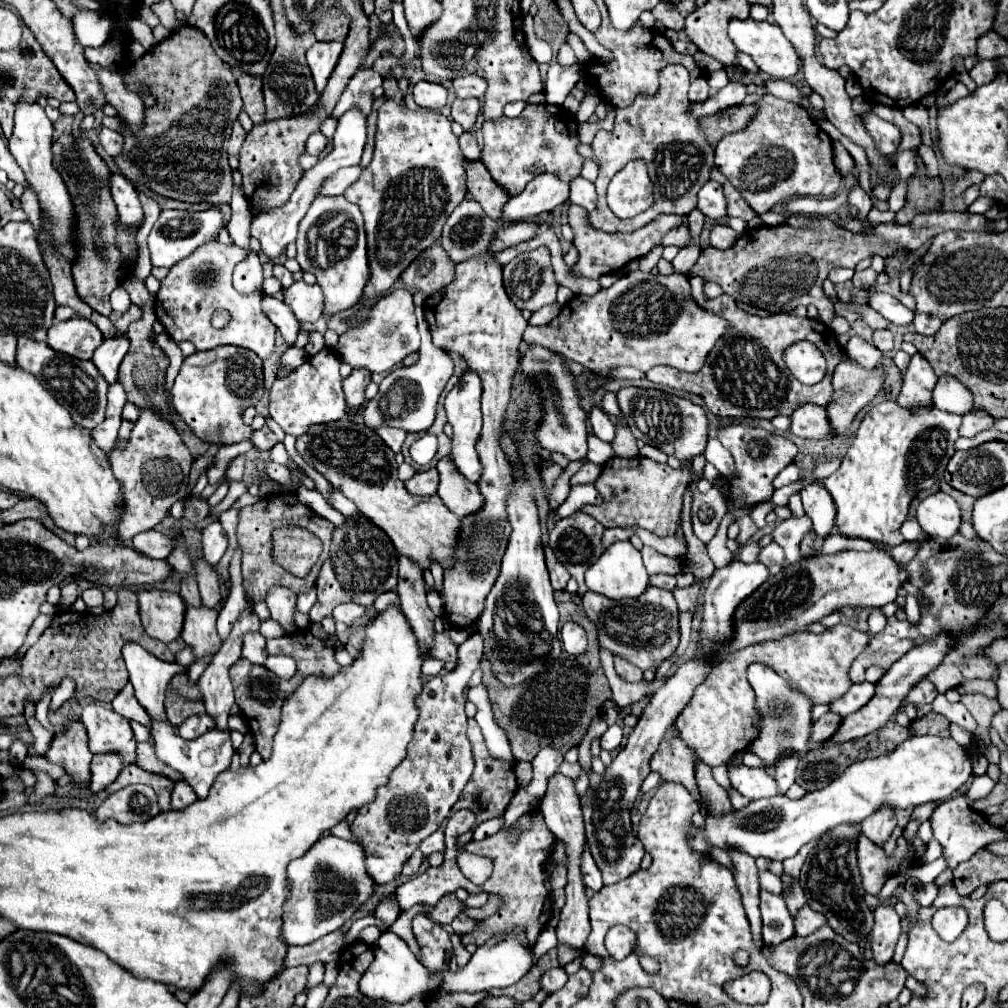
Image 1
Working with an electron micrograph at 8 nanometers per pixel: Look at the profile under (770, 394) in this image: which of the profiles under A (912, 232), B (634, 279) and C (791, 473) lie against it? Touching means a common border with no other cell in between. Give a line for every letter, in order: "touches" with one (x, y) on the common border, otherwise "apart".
A: touches (731, 297)
B: touches (712, 345)
C: apart

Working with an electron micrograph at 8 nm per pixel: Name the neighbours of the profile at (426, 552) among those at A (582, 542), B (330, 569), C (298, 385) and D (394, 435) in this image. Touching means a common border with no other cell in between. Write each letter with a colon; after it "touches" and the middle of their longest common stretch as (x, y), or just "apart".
A: apart
B: touches (382, 530)
C: touches (319, 424)
D: touches (384, 442)

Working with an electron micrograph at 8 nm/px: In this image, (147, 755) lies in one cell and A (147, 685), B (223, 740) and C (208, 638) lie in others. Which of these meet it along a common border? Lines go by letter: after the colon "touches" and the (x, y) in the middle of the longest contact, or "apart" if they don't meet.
A: apart
B: touches (165, 763)
C: apart

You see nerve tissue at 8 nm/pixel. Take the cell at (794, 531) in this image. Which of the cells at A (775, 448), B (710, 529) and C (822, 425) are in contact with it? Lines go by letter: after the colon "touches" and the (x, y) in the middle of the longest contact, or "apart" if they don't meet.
A: apart
B: apart
C: apart

